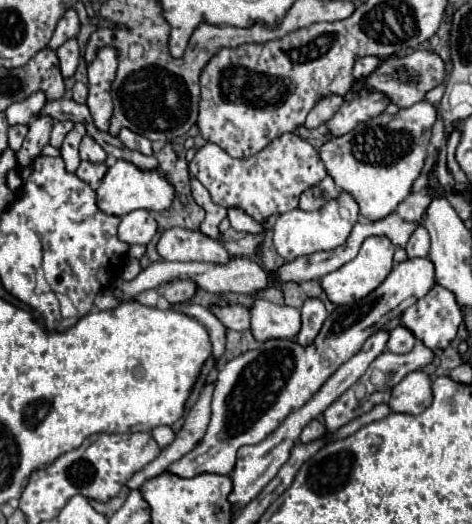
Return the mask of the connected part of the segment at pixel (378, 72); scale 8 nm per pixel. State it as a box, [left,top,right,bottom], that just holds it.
[363,50,445,108]

